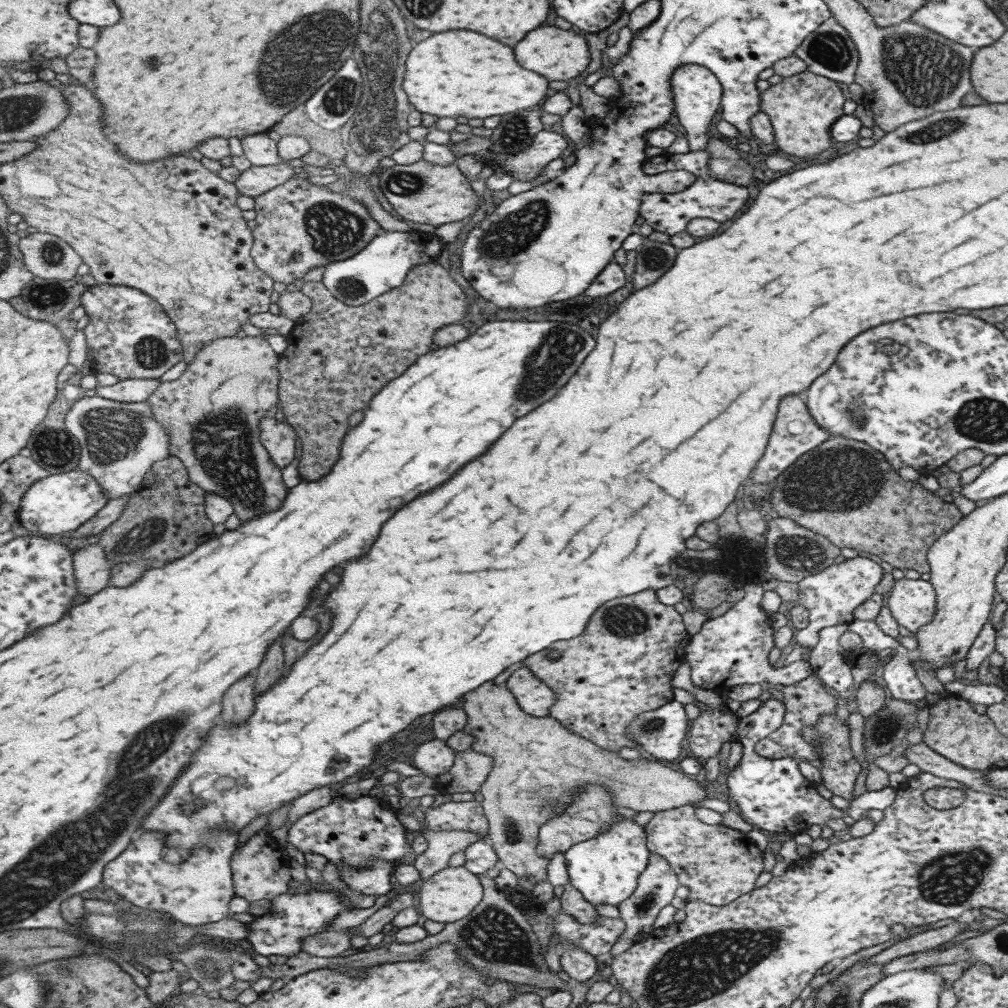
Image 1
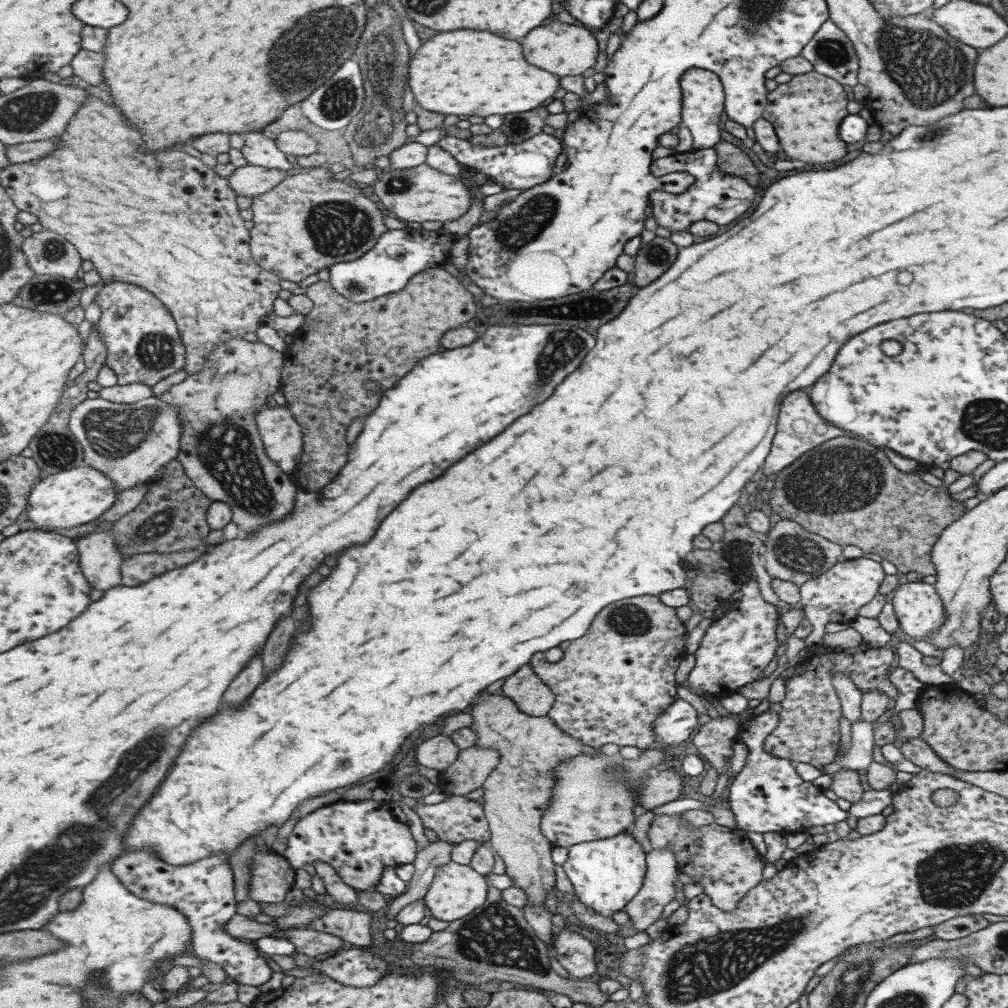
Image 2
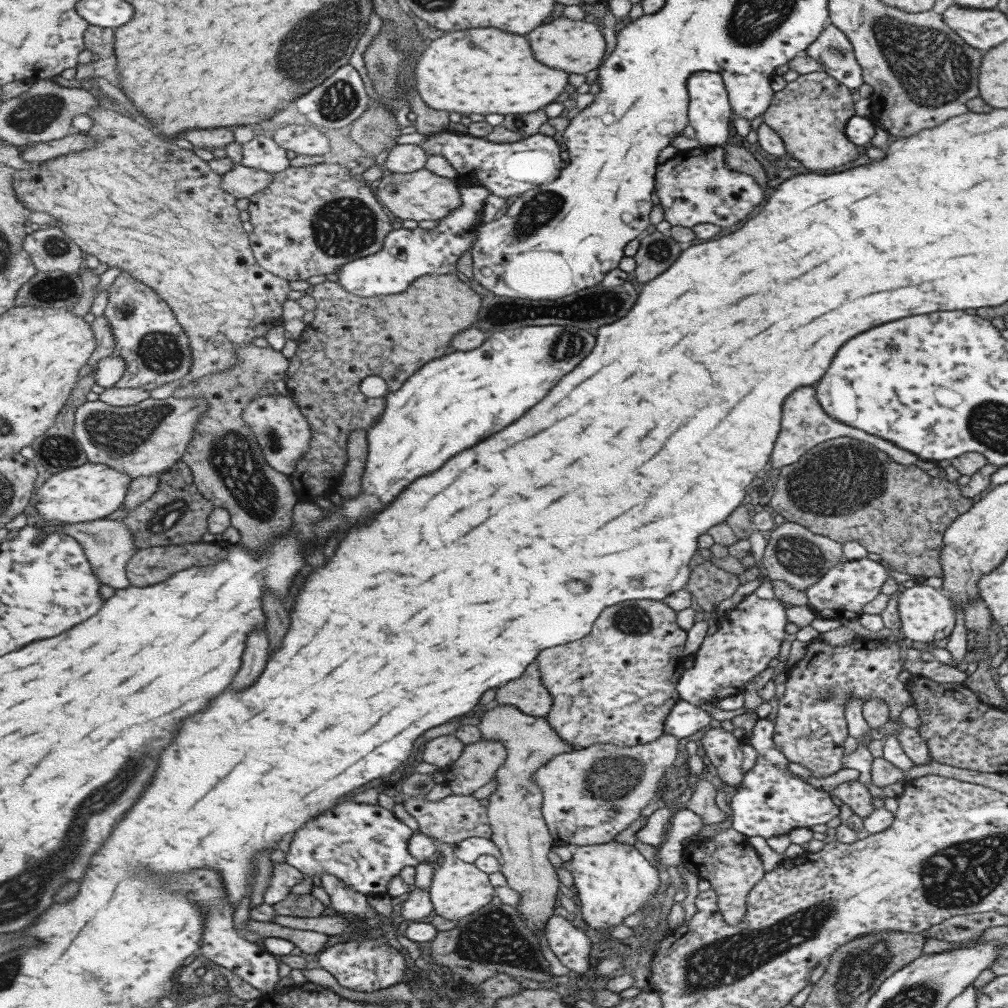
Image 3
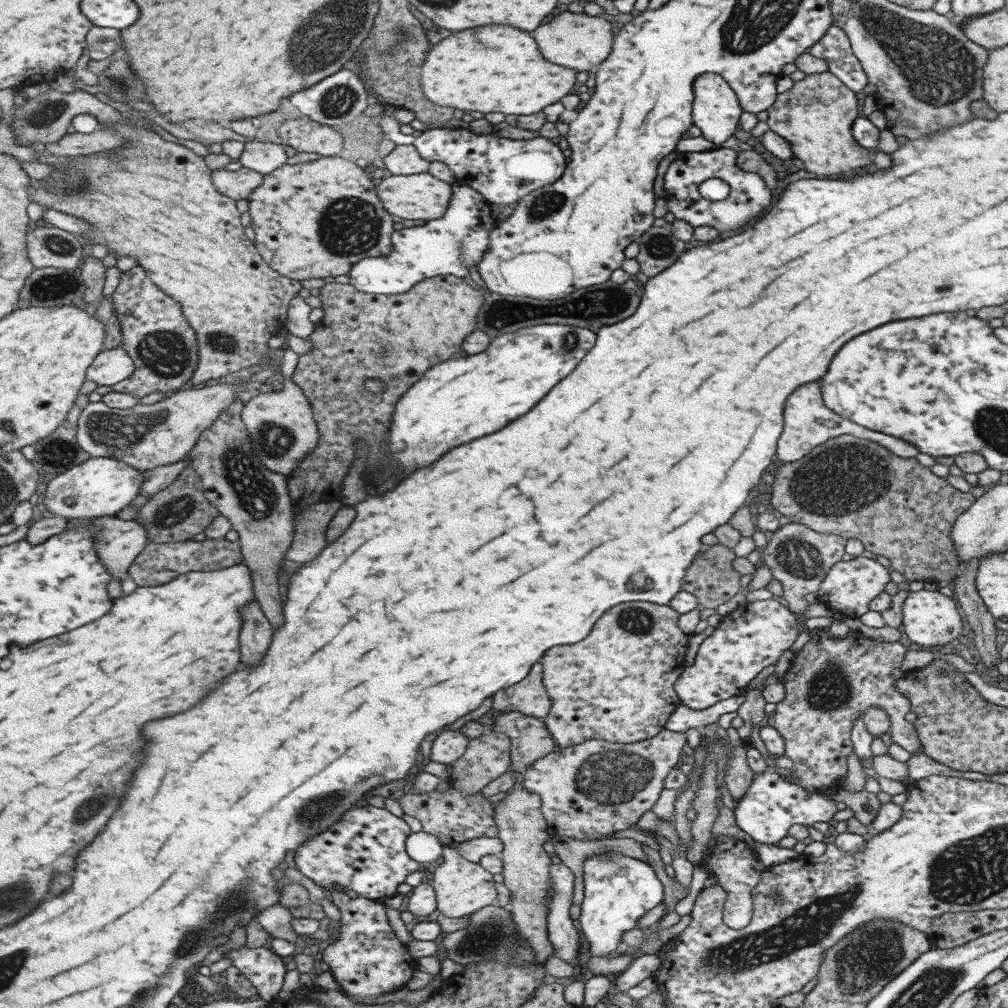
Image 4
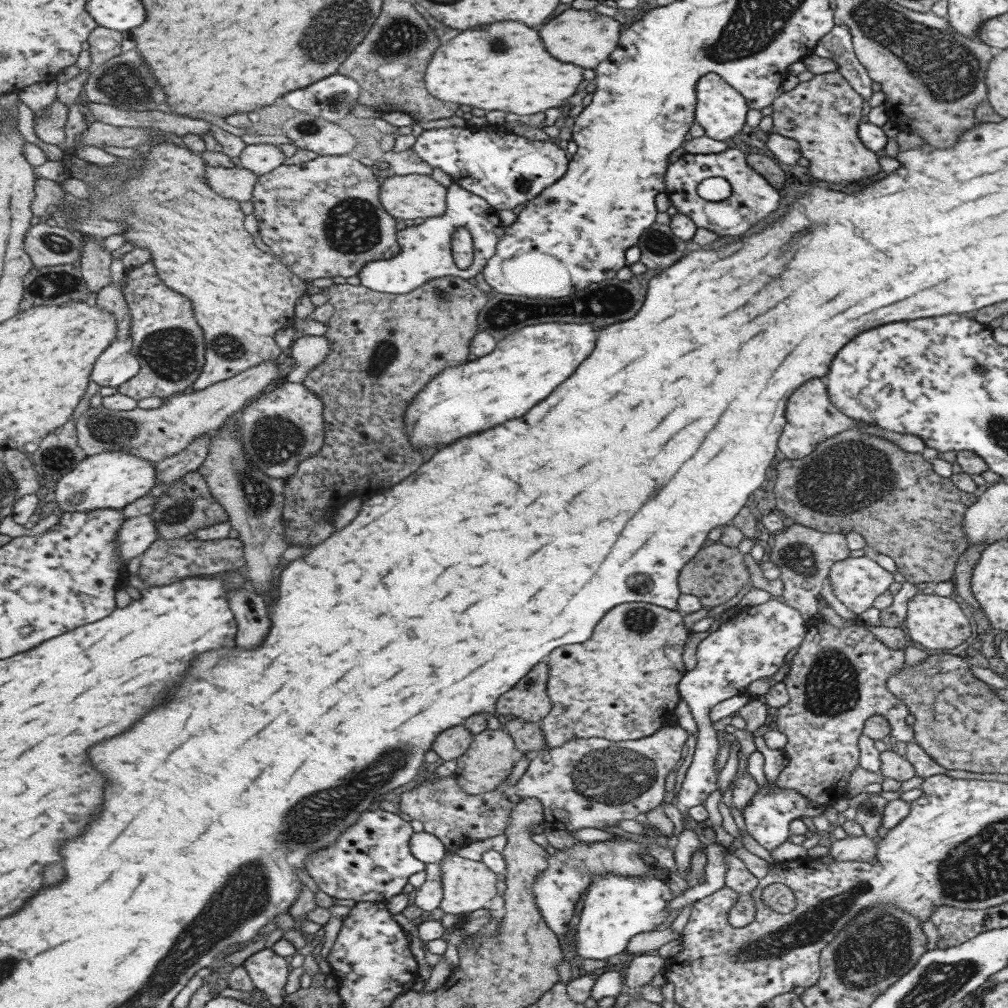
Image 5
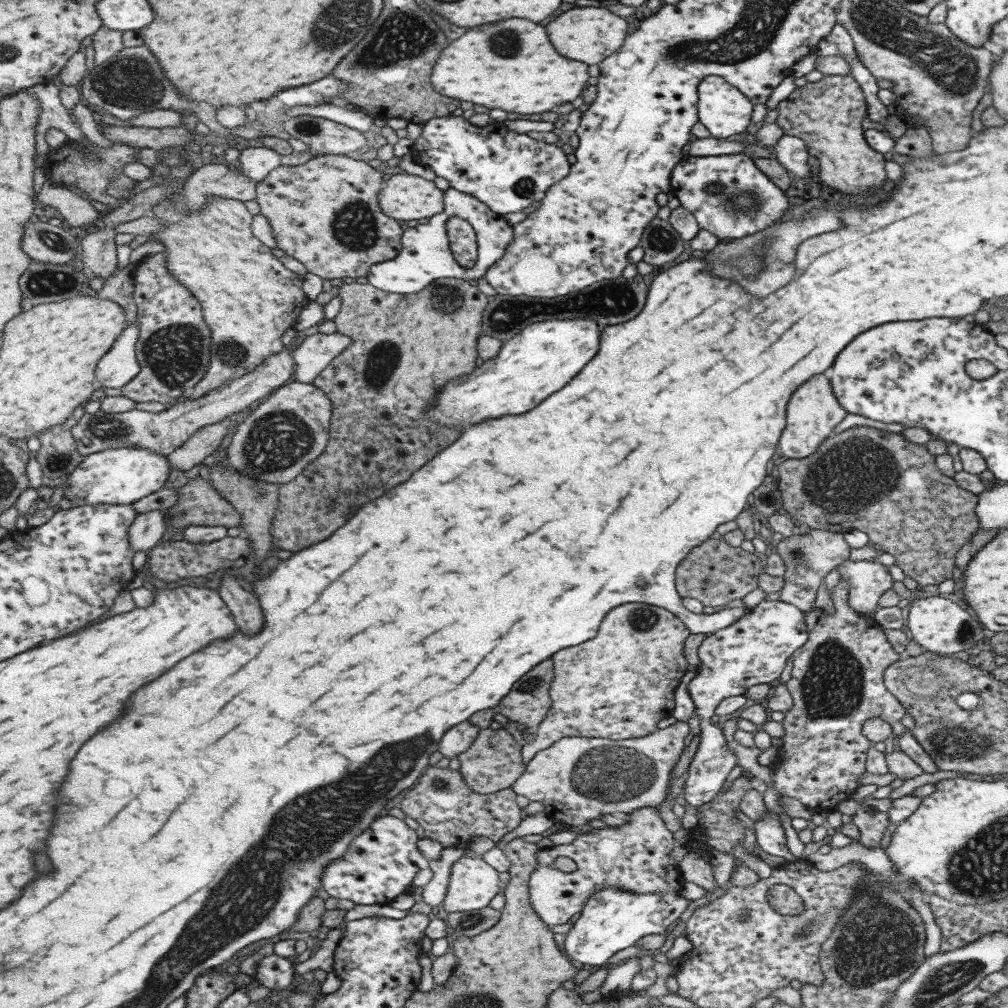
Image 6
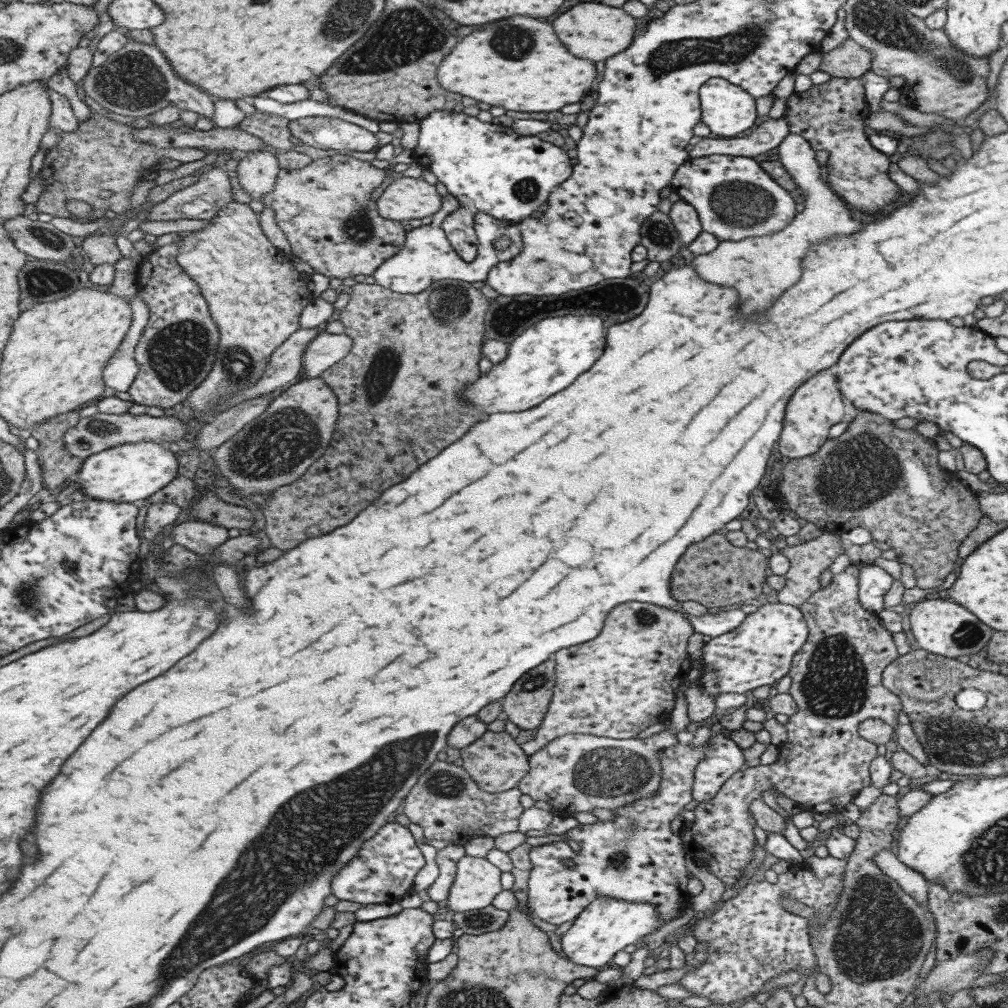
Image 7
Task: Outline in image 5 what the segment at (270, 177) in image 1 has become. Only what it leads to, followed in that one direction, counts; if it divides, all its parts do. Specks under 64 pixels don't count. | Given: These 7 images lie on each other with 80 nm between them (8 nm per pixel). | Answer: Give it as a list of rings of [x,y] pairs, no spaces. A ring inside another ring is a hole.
[[[206,165],[204,181],[215,194],[238,202],[249,201],[257,177],[250,170],[238,165],[229,168]]]

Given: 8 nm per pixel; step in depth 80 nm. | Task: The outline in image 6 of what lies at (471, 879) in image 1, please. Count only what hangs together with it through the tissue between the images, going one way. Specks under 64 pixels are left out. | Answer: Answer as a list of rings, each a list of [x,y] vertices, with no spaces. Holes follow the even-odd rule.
[[[464,854],[450,865],[446,893],[442,901],[443,910],[446,913],[453,913],[488,907],[489,902],[499,892],[498,872],[486,862],[483,862],[480,857],[466,857]]]

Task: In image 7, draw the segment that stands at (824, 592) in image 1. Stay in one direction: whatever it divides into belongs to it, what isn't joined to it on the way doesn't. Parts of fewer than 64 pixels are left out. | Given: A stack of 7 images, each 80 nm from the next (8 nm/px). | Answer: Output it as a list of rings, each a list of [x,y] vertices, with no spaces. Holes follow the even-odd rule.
[[[874,565],[859,566],[857,574],[857,604],[863,609],[878,613],[883,606],[883,597],[889,590],[892,578]]]

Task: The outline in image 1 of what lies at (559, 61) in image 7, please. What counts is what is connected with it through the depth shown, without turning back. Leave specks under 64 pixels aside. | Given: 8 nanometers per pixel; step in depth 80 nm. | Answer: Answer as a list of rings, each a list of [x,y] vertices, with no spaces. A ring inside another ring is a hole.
[[[469,30],[439,32],[415,44],[405,60],[401,89],[412,109],[433,116],[487,118],[539,104],[547,96],[549,80],[515,64],[509,46]]]

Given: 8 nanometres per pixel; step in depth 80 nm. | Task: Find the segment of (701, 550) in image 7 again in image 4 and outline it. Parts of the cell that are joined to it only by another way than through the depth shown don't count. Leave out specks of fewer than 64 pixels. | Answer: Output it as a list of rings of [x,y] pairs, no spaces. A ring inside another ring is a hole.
[[[711,545],[701,557],[691,561],[681,579],[680,590],[694,594],[700,609],[715,609],[739,590],[741,575],[731,567],[734,558],[729,547]]]

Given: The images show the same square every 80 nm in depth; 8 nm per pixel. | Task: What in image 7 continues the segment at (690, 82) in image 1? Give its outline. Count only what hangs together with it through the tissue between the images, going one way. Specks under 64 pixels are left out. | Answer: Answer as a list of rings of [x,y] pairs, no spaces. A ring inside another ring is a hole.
[[[713,77],[704,82],[698,90],[700,121],[710,130],[711,136],[729,138],[745,134],[755,122],[756,106],[754,98],[729,81]]]

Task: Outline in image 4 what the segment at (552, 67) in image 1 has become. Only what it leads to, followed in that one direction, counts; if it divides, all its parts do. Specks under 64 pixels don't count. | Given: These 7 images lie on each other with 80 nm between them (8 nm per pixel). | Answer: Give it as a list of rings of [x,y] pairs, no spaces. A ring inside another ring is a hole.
[[[563,11],[551,22],[541,24],[535,30],[535,42],[545,60],[551,64],[572,68],[576,72],[594,70],[600,62],[606,59],[612,49],[613,38],[611,25],[606,16],[589,16],[585,13],[570,13]]]

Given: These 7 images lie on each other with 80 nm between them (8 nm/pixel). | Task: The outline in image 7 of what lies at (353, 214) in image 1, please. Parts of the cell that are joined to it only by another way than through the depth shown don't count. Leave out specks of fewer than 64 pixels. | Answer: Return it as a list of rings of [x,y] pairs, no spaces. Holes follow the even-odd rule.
[[[334,153],[332,156],[311,159],[309,164],[298,169],[280,168],[273,188],[269,193],[259,196],[259,200],[265,208],[273,210],[275,224],[289,244],[289,254],[305,261],[314,273],[340,279],[357,274],[369,276],[401,248],[406,233],[399,221],[387,221],[378,213],[374,202],[370,201],[369,194],[373,194],[373,190],[377,190],[377,186],[389,174],[389,170],[377,169],[369,161]]]

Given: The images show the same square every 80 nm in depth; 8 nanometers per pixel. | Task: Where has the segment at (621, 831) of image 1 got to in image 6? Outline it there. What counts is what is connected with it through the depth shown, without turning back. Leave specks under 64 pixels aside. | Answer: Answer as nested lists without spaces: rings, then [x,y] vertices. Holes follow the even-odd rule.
[[[605,887],[595,891],[584,902],[579,918],[565,935],[565,954],[571,962],[580,966],[605,964],[615,952],[629,948],[647,934],[665,934],[678,922],[688,902],[677,893],[632,893],[617,887]]]

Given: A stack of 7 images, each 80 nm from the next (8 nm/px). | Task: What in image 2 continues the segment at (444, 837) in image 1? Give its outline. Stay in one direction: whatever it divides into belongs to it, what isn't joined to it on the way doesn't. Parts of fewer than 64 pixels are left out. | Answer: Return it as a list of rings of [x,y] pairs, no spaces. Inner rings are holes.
[[[435,840],[416,851],[412,862],[414,873],[407,881],[405,892],[393,897],[393,902],[388,904],[385,910],[387,920],[393,919],[401,908],[422,898],[432,881],[435,869],[450,861],[450,852],[453,847],[455,847],[453,842]]]

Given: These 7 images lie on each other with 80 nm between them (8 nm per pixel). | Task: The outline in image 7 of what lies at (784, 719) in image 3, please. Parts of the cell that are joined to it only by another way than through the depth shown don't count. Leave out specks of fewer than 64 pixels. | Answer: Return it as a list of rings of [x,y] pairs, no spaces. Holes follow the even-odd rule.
[[[850,562],[843,572],[832,576],[827,587],[817,589],[801,606],[797,606],[805,619],[808,633],[806,641],[793,654],[787,672],[791,680],[788,693],[796,704],[797,712],[788,717],[784,725],[787,739],[777,746],[778,759],[768,766],[747,767],[731,775],[713,798],[695,806],[692,810],[695,815],[693,822],[686,824],[679,834],[682,852],[689,858],[700,859],[724,886],[733,888],[735,880],[741,878],[743,868],[753,857],[756,840],[751,827],[757,826],[757,823],[749,813],[751,802],[761,801],[762,792],[773,794],[775,790],[795,802],[801,811],[811,814],[840,813],[858,791],[870,786],[869,763],[875,758],[876,745],[858,735],[859,723],[865,718],[877,718],[892,727],[897,724],[900,699],[882,685],[882,676],[885,666],[899,654],[895,651],[890,632],[880,625],[876,613],[863,610],[857,604],[859,566],[863,564]]]

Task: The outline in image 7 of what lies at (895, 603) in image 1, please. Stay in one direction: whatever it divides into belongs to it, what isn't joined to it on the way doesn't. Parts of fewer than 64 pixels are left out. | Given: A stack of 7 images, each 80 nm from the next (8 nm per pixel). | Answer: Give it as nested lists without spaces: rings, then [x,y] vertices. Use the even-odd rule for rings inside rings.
[[[938,596],[923,598],[921,601],[914,603],[908,620],[911,634],[913,634],[916,646],[919,649],[926,650],[927,653],[938,654],[939,657],[952,659],[957,656],[975,654],[979,650],[984,651],[991,635],[994,633],[992,628],[983,626],[965,608]]]

